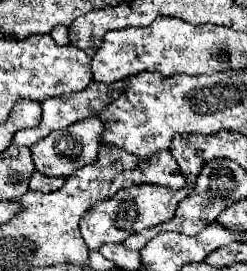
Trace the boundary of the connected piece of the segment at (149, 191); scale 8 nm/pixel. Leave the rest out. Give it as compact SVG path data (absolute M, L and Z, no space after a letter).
M186 180L186 186L178 188L178 190L158 186L158 184L136 184L130 188L122 188L112 198L100 200L80 220L80 232L82 232L86 246L90 250L98 250L100 244L124 242L128 236L132 236L136 232L142 232L146 228L168 222L174 216L178 202L184 200L186 196L190 196L194 186L196 186L194 180Z

